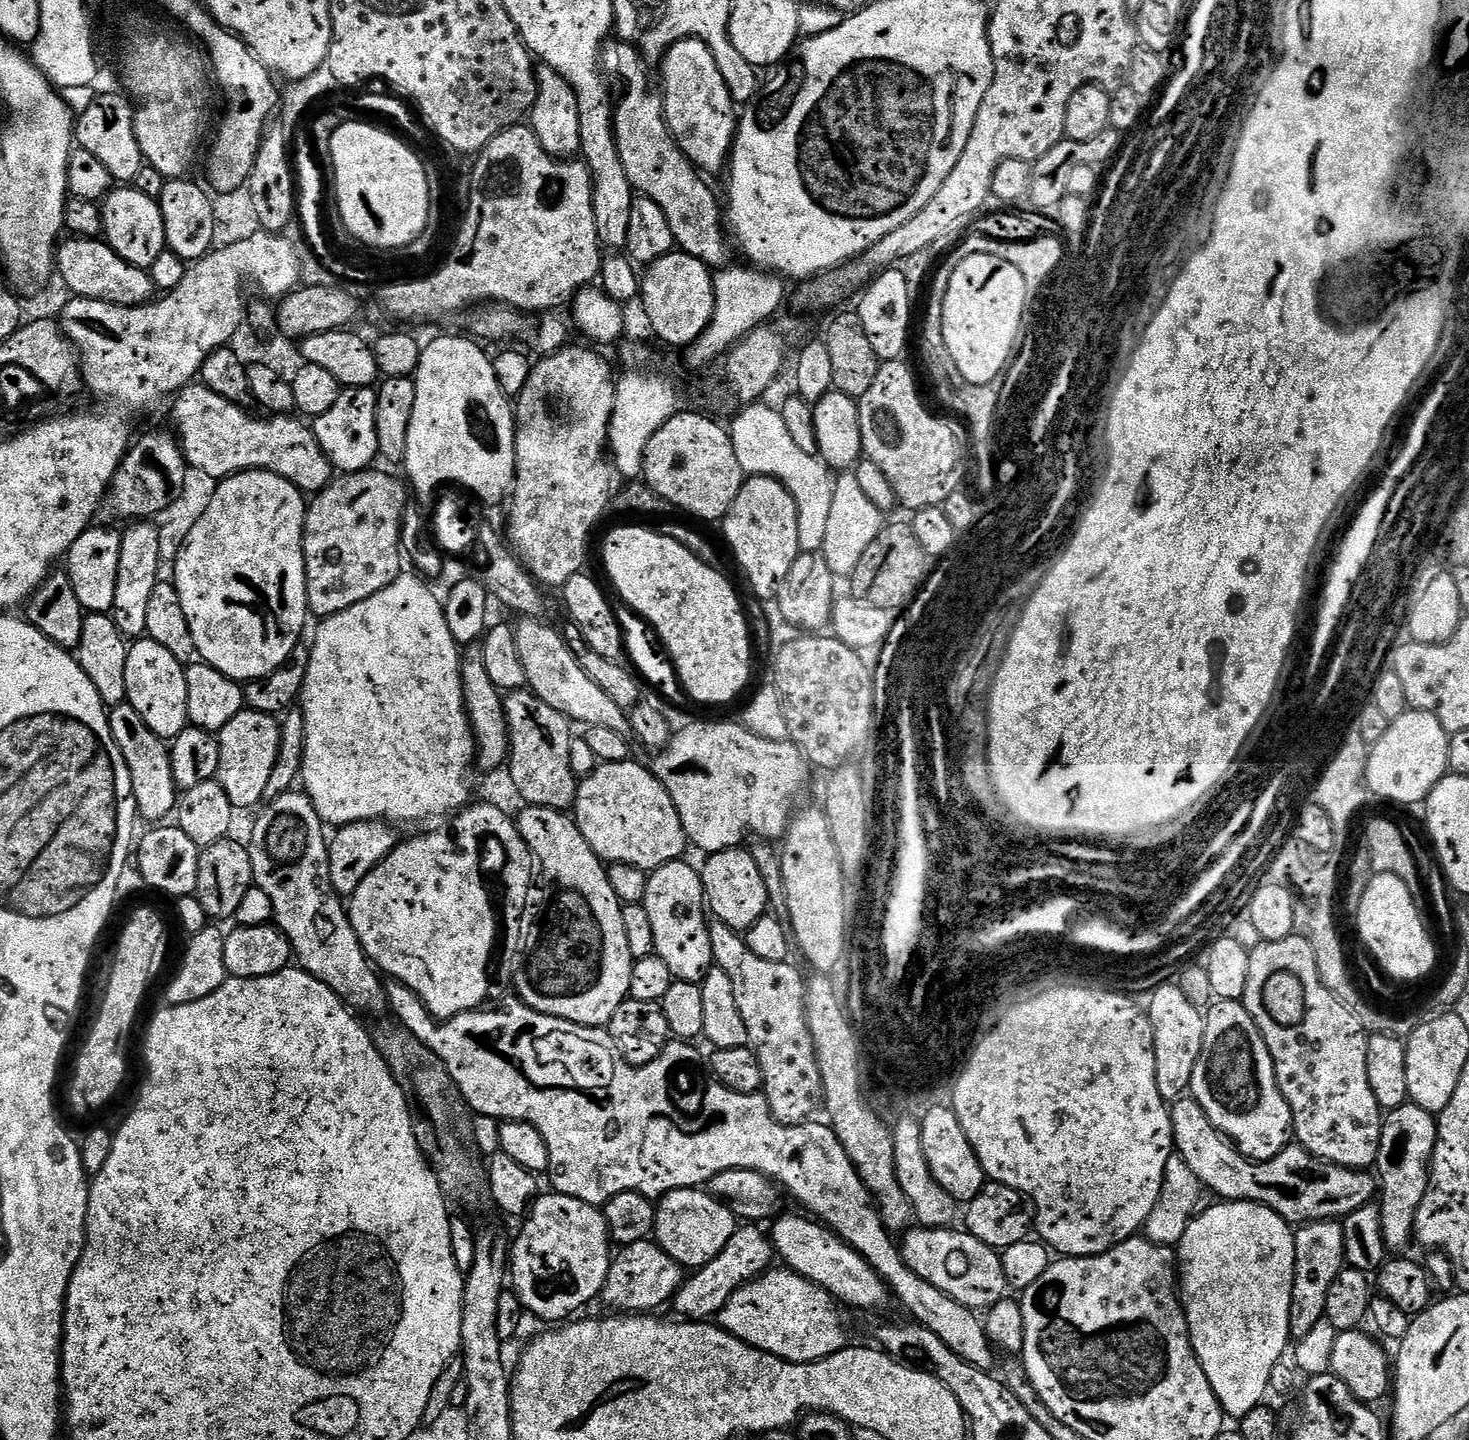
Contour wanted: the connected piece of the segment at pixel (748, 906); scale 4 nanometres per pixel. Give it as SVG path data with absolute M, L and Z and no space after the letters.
M741 846L711 853L705 860L708 861L704 868L699 869L699 873L707 911L735 932L747 932L750 926L754 926L754 922L758 922L758 918L769 911L766 882L762 882L762 874L754 863L751 851Z

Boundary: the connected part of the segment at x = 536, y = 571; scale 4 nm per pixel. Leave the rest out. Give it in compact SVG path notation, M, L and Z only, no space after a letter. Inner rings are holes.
M565 346L559 352L554 352L540 358L540 361L532 364L532 372L526 386L521 390L519 396L514 400L514 411L516 414L516 482L510 493L510 504L512 509L507 509L507 531L506 539L512 552L516 554L520 563L527 569L529 576L541 585L563 589L564 584L575 576L581 575L584 564L584 555L588 552L588 539L592 536L592 531L596 528L596 523L604 516L604 511L609 511L614 493L617 491L618 473L616 465L610 459L608 450L608 423L614 412L614 398L616 397L617 377L612 376L612 368L608 365L608 360L604 356L599 356L596 352L591 352L588 348L572 348ZM557 400L560 403L560 416L552 413L552 408L548 403Z

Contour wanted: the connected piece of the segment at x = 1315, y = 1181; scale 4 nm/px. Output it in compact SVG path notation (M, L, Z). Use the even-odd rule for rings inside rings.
M1181 1098L1171 1105L1175 1151L1198 1174L1201 1185L1221 1201L1252 1200L1265 1204L1293 1226L1315 1220L1340 1220L1354 1210L1373 1203L1378 1180L1371 1171L1343 1168L1310 1154L1307 1149L1289 1146L1269 1160L1247 1160L1206 1118L1197 1100Z

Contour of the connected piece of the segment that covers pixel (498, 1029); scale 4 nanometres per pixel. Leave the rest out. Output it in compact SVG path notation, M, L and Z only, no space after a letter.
M389 983L387 990L388 1008L396 1015L393 1017L446 1062L450 1078L454 1078L473 1113L495 1116L501 1121L521 1120L534 1126L538 1134L546 1138L546 1150L550 1150L547 1175L552 1176L551 1187L555 1191L602 1206L614 1198L614 1194L623 1192L659 1198L679 1188L700 1188L726 1170L761 1172L851 1246L884 1279L891 1295L900 1299L901 1306L912 1315L909 1317L915 1323L930 1330L930 1334L938 1334L958 1358L970 1362L978 1370L992 1372L997 1367L998 1356L988 1340L983 1319L973 1309L950 1298L950 1294L938 1290L938 1286L930 1286L926 1278L918 1278L918 1274L904 1264L897 1241L880 1220L868 1187L827 1123L779 1124L770 1114L763 1095L738 1094L713 1080L688 1042L670 1042L651 1057L653 1060L649 1064L635 1068L624 1061L622 1048L603 1027L585 1028L582 1024L536 1012L523 1002L508 1004L497 1012L463 1012L438 1022L430 1010L426 1010L418 994L405 984Z

